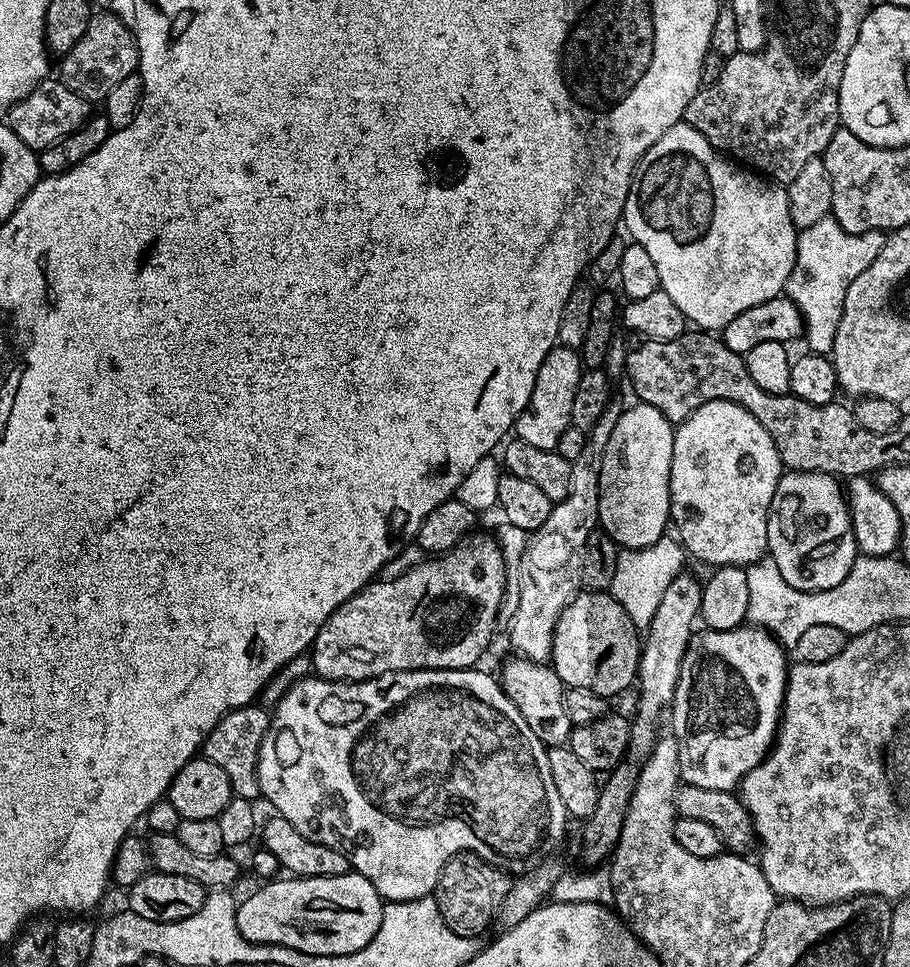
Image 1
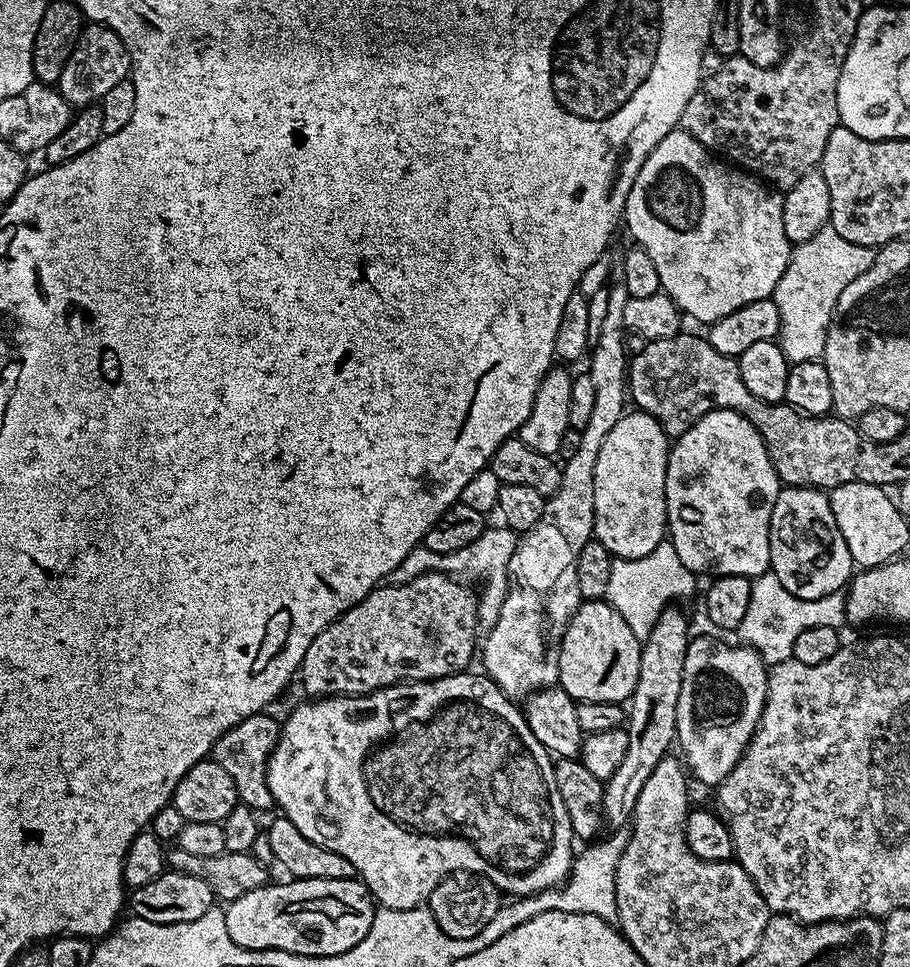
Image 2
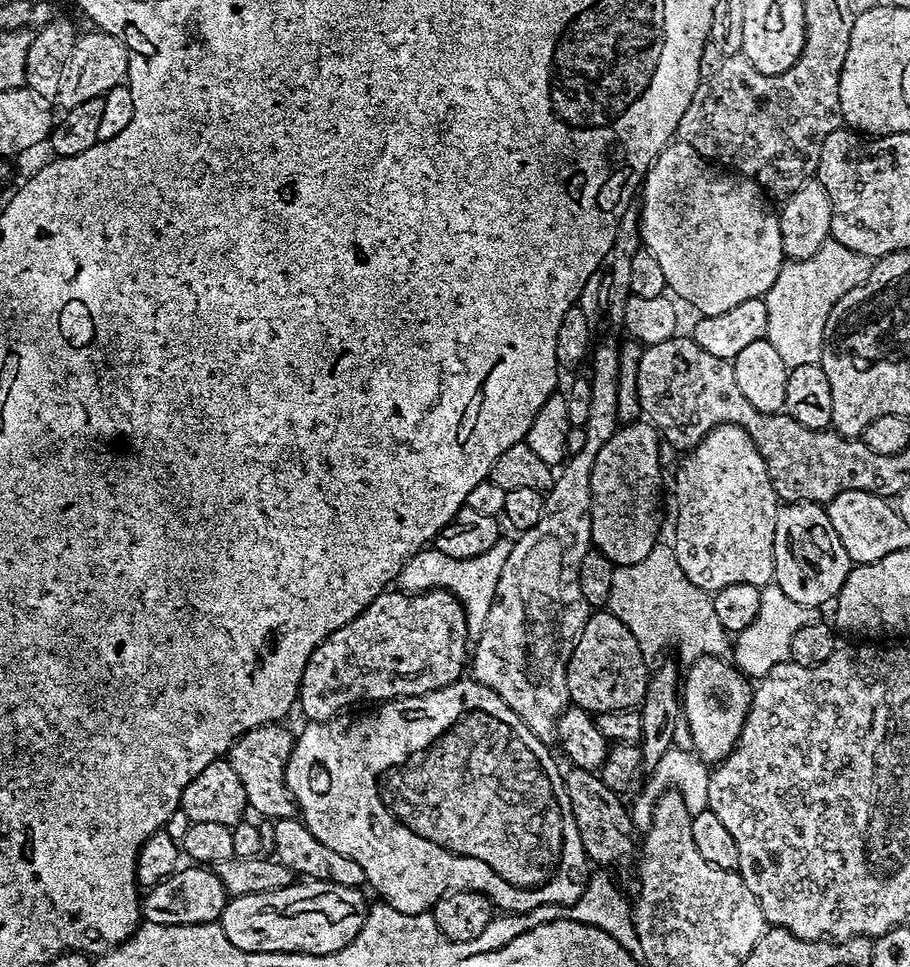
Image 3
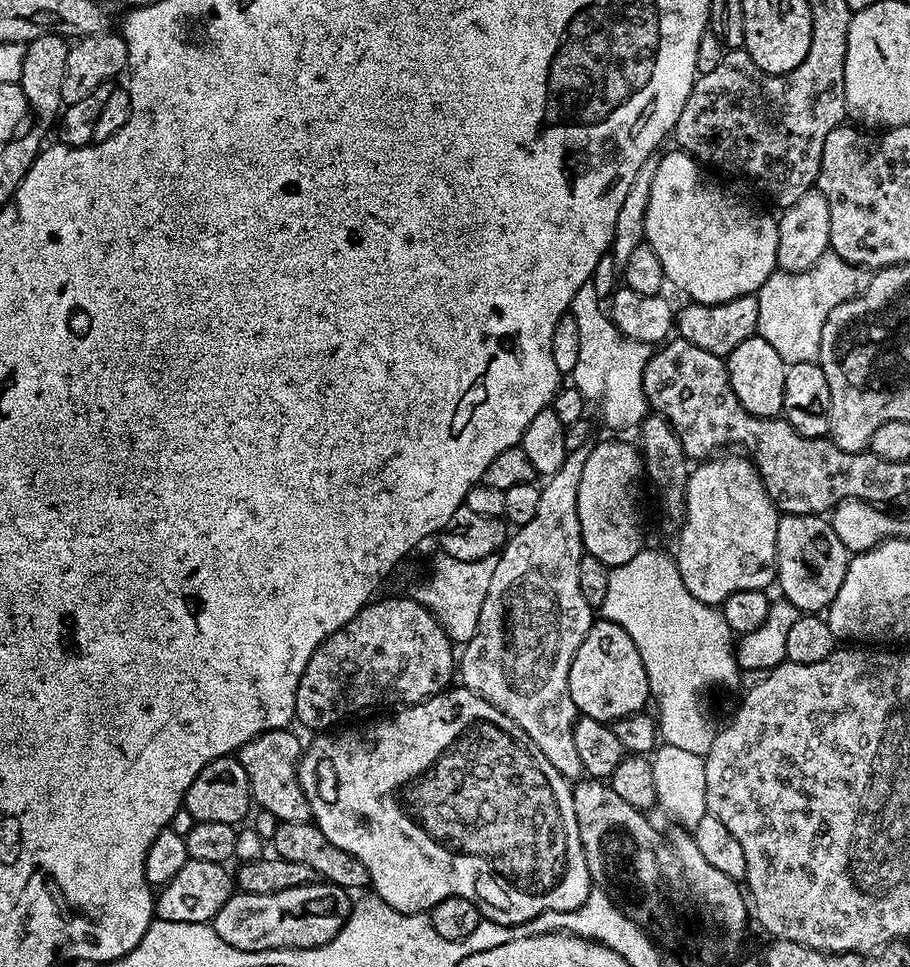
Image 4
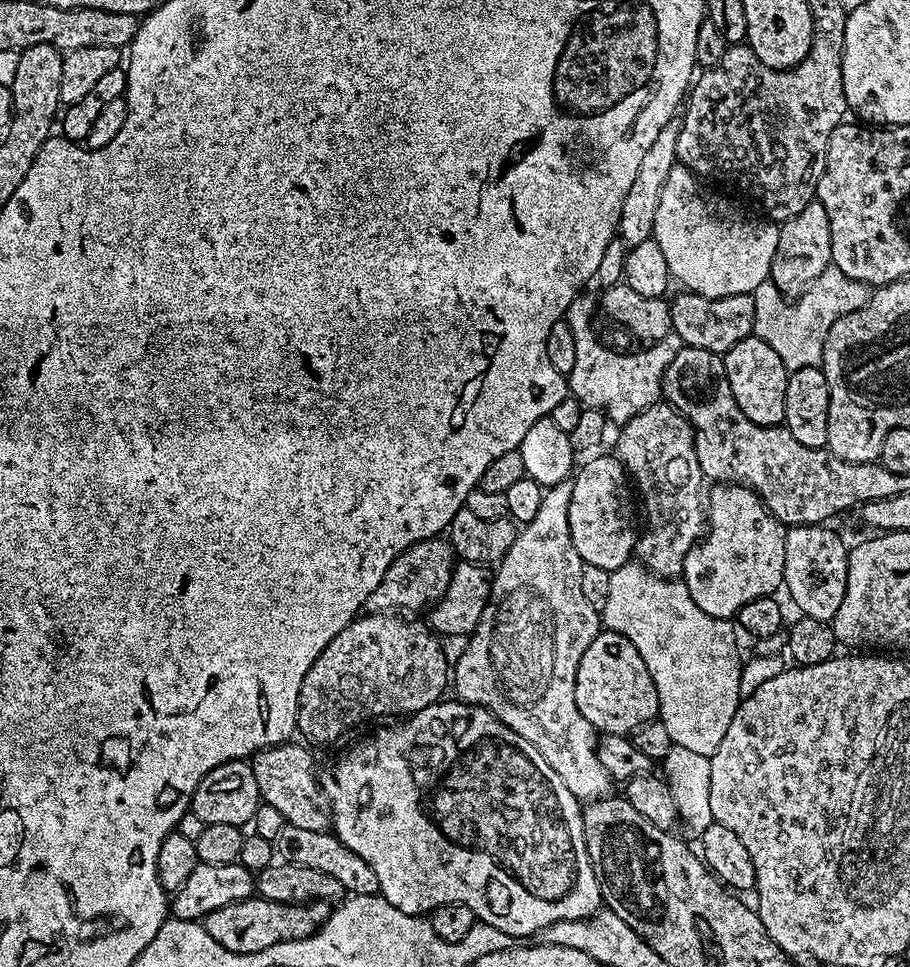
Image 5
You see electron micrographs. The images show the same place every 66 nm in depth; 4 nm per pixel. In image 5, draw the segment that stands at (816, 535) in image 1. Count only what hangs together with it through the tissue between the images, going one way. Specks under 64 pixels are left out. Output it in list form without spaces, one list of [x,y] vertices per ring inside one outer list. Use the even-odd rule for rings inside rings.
[[[797,524],[784,533],[786,538],[786,562],[783,587],[788,588],[799,611],[810,618],[831,622],[842,606],[846,594],[849,549],[828,529],[818,524]]]

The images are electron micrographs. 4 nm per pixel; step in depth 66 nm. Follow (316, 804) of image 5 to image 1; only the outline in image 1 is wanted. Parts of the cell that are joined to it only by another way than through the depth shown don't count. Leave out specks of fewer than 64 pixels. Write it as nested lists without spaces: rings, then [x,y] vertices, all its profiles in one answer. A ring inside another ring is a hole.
[[[253,702],[245,708],[236,708],[226,713],[214,726],[214,730],[210,730],[202,745],[203,759],[216,763],[226,773],[226,778],[230,778],[233,796],[241,796],[253,802],[261,799],[256,763],[270,719],[269,709],[259,708],[258,705]]]

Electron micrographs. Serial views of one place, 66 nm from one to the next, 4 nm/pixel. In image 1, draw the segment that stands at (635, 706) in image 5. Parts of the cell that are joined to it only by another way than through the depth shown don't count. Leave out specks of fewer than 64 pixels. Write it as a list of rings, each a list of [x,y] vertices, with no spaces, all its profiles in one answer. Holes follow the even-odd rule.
[[[581,591],[572,597],[572,601],[562,610],[556,623],[552,638],[551,668],[558,674],[558,678],[568,688],[581,688],[599,696],[615,698],[619,692],[633,687],[638,676],[640,666],[641,637],[632,620],[622,610],[622,606],[608,592]]]

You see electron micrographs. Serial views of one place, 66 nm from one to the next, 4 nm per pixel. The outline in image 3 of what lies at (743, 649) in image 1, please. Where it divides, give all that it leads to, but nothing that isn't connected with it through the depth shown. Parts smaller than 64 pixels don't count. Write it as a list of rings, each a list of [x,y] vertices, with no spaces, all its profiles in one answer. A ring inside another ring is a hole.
[[[723,655],[699,656],[687,665],[682,680],[682,720],[690,730],[694,752],[715,766],[732,752],[742,734],[746,714],[752,705],[753,685],[731,659]]]

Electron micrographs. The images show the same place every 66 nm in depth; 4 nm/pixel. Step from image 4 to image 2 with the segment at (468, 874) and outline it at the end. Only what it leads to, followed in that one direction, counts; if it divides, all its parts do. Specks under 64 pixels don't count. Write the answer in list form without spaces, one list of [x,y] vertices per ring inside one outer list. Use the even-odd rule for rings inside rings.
[[[465,670],[457,672],[455,676],[443,676],[437,680],[413,680],[402,684],[391,684],[373,692],[366,692],[363,696],[325,696],[323,698],[305,699],[305,704],[298,705],[289,714],[288,721],[286,719],[283,721],[280,737],[274,746],[272,757],[268,759],[268,785],[275,807],[277,809],[280,807],[279,811],[282,815],[290,822],[294,822],[294,826],[298,826],[298,831],[305,838],[310,838],[310,842],[318,842],[318,846],[326,846],[326,850],[334,850],[334,854],[342,854],[342,858],[346,858],[346,862],[350,862],[350,866],[354,866],[356,876],[368,887],[368,891],[372,893],[373,901],[381,908],[410,910],[411,908],[421,907],[427,901],[428,895],[434,890],[434,886],[438,886],[438,882],[442,882],[446,876],[451,876],[457,872],[470,872],[473,876],[484,876],[495,888],[500,889],[501,893],[508,895],[509,892],[512,895],[509,897],[523,898],[525,896],[534,896],[537,892],[563,884],[568,879],[569,872],[572,871],[574,859],[572,843],[574,843],[574,837],[570,826],[570,814],[566,814],[562,794],[558,794],[558,782],[554,782],[556,765],[553,757],[542,746],[542,742],[538,742],[538,738],[534,738],[527,720],[524,719],[523,711],[509,697],[505,696],[502,689],[495,682],[489,680],[487,675],[471,676],[470,673],[471,671]]]

